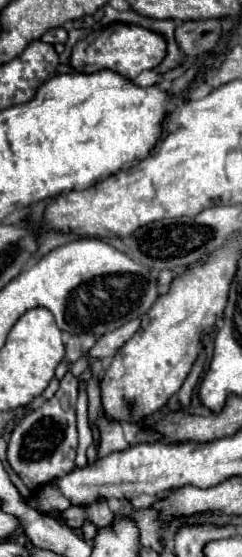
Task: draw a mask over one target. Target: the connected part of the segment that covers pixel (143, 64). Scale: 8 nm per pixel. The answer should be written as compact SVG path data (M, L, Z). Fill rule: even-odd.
M114 23L104 31L94 31L88 37L80 39L74 45L74 53L70 55L70 67L82 73L94 73L102 69L110 69L114 73L122 73L128 81L134 81L142 71L158 67L158 63L166 55L166 41L162 35L148 31L138 25Z

